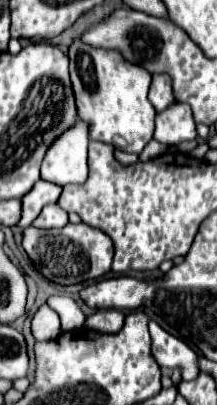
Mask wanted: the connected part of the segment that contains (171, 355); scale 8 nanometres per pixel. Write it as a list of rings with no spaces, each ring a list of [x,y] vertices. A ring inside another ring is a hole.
[[[150,321],[152,355],[160,367],[180,369],[184,381],[192,381],[200,375],[198,355],[178,337],[166,333],[156,321]]]

